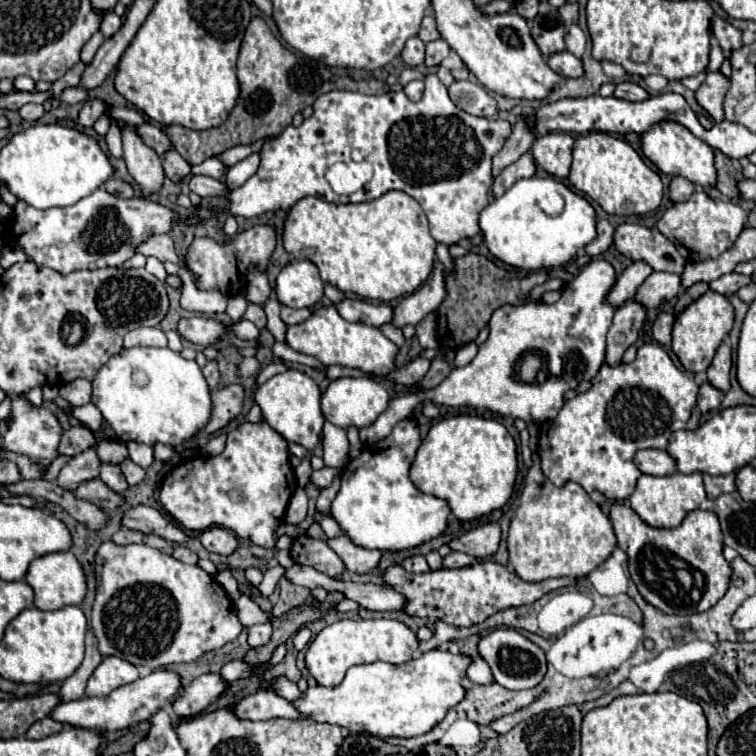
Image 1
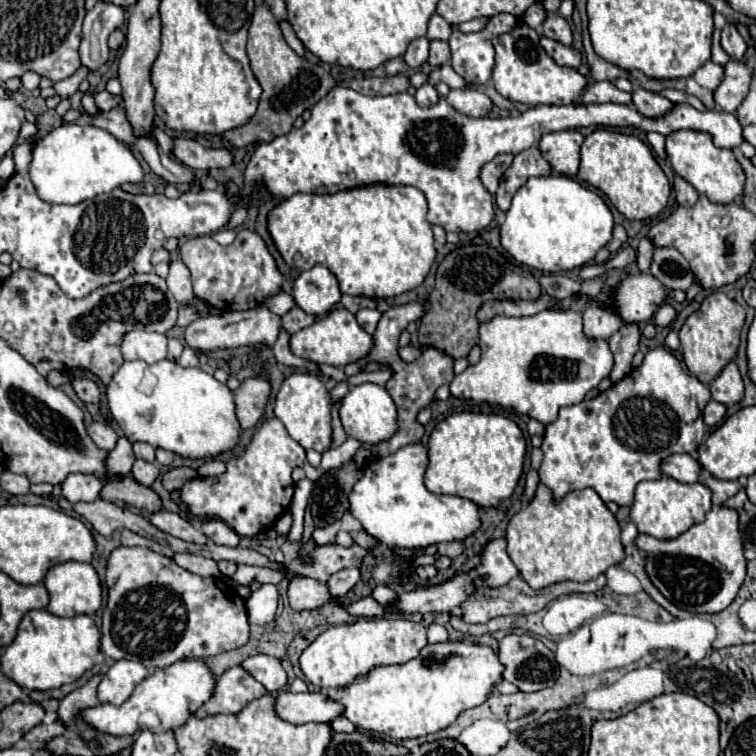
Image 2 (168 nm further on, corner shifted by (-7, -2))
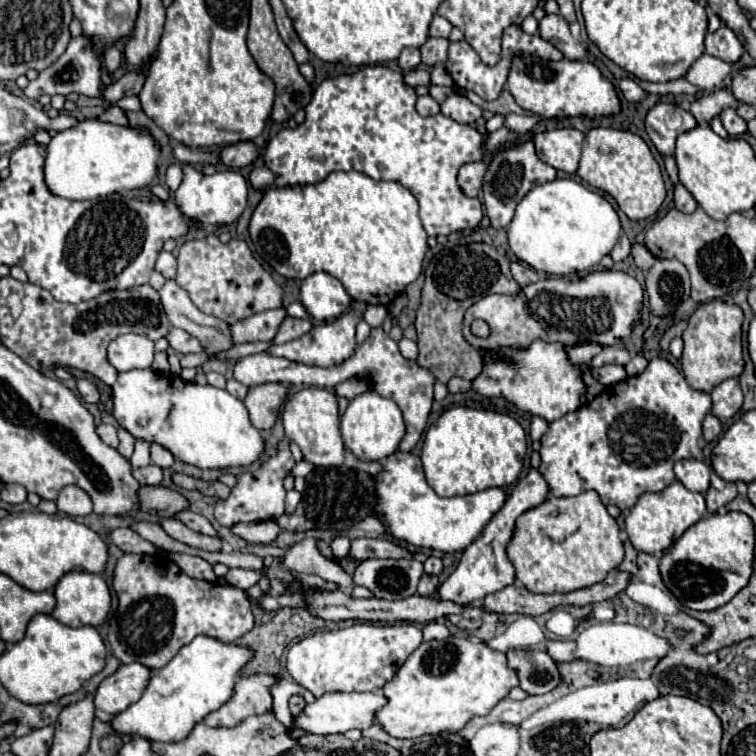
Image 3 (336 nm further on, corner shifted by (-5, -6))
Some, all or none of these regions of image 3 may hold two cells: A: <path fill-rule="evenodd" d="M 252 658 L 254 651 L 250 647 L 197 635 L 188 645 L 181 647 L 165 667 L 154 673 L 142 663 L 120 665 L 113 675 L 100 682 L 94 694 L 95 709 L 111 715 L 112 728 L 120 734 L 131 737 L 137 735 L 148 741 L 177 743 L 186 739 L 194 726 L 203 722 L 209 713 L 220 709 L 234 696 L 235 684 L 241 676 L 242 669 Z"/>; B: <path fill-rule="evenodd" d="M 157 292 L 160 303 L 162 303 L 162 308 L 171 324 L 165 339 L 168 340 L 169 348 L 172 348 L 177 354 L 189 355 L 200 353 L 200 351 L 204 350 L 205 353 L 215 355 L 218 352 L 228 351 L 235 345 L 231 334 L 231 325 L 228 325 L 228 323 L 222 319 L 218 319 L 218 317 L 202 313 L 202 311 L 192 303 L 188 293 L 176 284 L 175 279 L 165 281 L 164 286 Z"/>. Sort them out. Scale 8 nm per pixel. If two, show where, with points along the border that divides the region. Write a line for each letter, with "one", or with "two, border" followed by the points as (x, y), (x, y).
A: two, border (152, 672), (139, 697), (113, 717)
B: two, border (171, 326), (181, 328), (191, 334), (203, 349)

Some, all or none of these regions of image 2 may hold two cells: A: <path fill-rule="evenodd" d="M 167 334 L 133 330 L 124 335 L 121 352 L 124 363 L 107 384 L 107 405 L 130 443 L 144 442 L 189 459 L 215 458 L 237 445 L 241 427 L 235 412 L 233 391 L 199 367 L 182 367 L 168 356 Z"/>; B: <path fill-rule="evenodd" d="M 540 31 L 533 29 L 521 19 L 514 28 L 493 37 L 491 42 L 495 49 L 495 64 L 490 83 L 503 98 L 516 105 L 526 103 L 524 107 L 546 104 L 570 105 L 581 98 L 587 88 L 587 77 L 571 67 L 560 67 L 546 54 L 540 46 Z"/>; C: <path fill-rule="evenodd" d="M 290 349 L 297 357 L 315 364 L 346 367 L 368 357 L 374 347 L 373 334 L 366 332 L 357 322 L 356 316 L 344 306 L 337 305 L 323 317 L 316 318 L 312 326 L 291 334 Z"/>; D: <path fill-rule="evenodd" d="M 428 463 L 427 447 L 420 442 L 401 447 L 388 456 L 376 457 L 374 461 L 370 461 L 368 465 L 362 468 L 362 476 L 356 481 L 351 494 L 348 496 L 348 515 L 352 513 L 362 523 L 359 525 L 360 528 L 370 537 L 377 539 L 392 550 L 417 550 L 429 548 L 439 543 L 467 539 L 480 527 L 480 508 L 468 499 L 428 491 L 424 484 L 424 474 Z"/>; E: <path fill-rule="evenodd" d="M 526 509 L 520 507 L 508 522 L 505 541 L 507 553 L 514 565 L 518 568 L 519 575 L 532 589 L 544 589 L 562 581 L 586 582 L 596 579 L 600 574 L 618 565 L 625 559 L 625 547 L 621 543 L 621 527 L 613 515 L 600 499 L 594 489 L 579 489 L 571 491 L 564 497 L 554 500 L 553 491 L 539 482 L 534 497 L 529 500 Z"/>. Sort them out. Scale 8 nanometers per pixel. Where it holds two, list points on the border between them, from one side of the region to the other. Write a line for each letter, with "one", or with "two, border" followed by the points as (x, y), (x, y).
A: two, border (167, 358), (152, 364), (141, 359), (125, 360)
B: one
C: one
D: one
E: one

